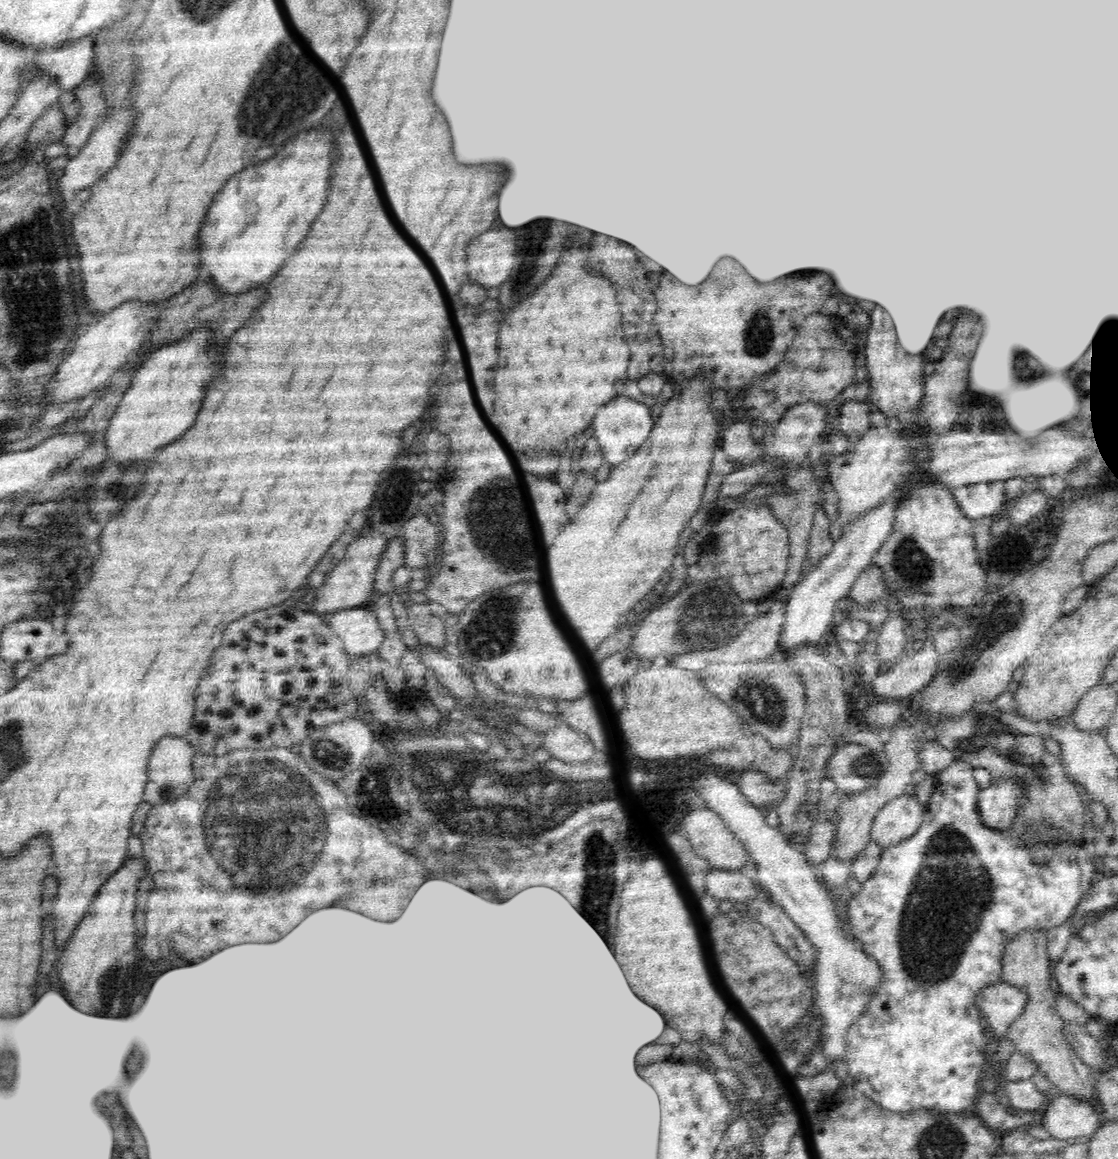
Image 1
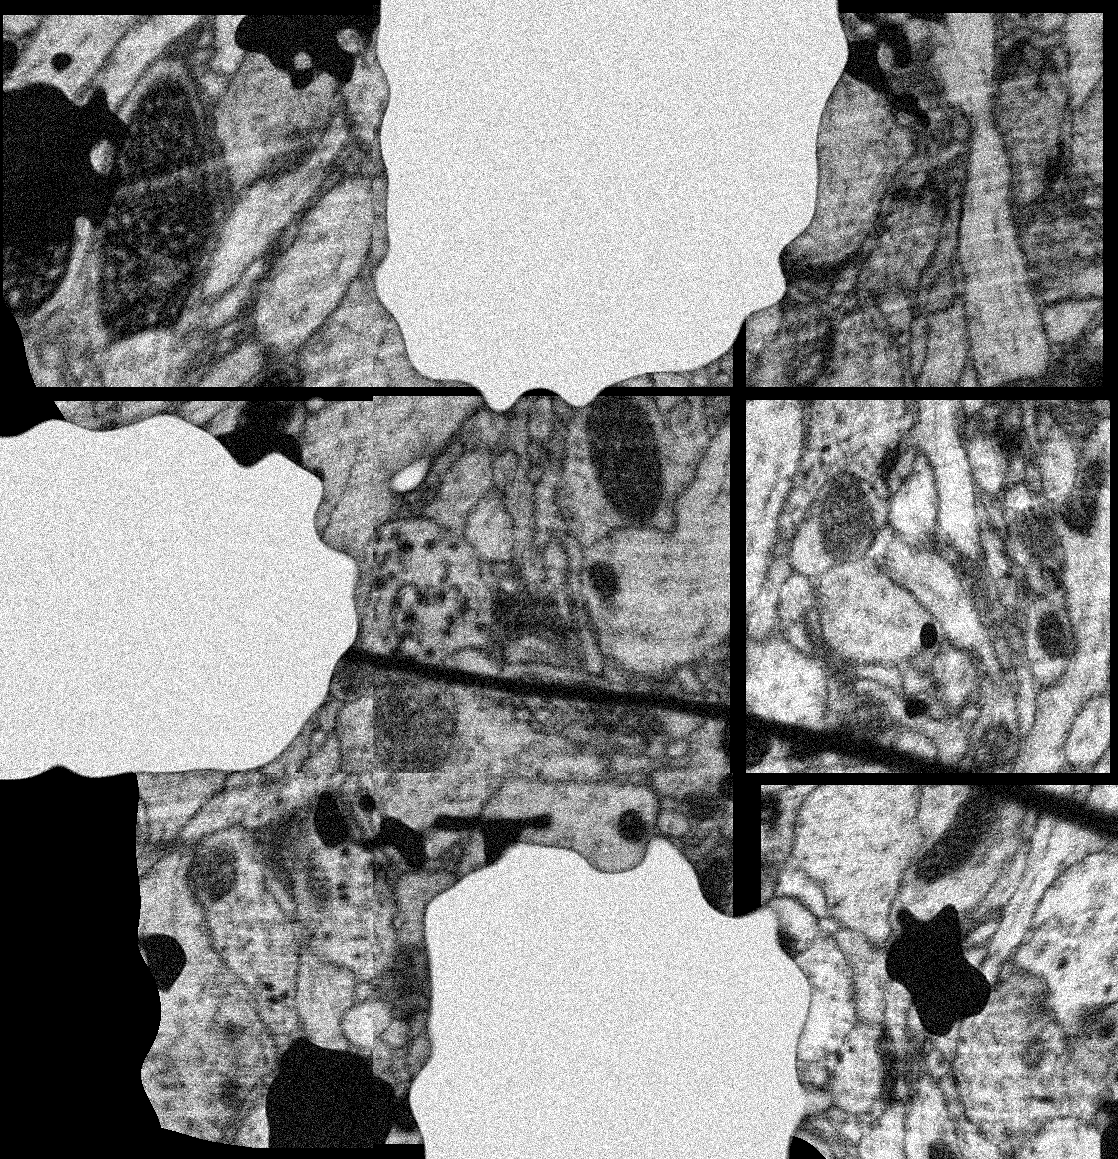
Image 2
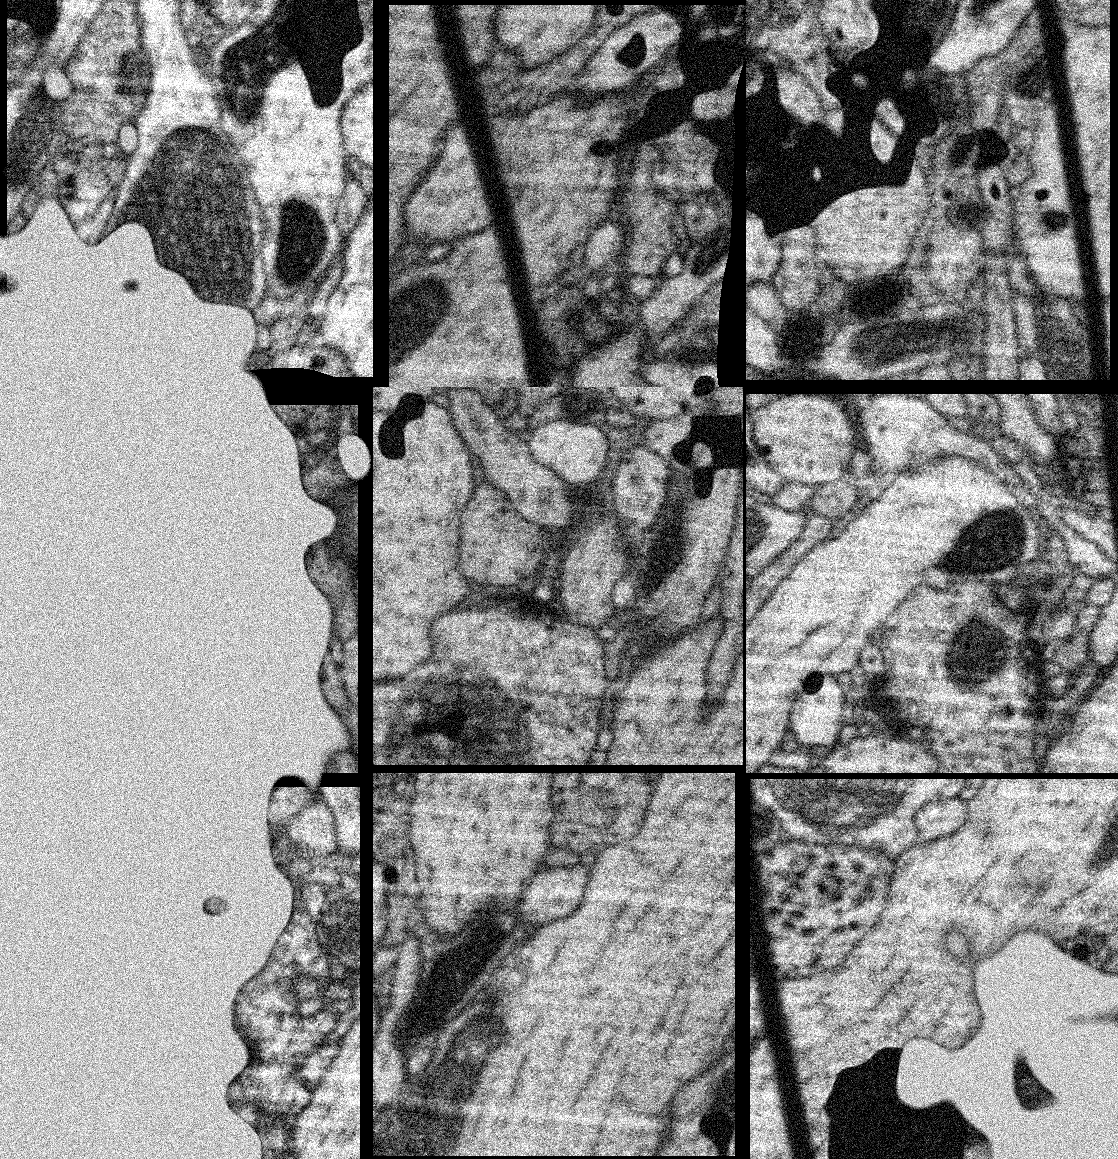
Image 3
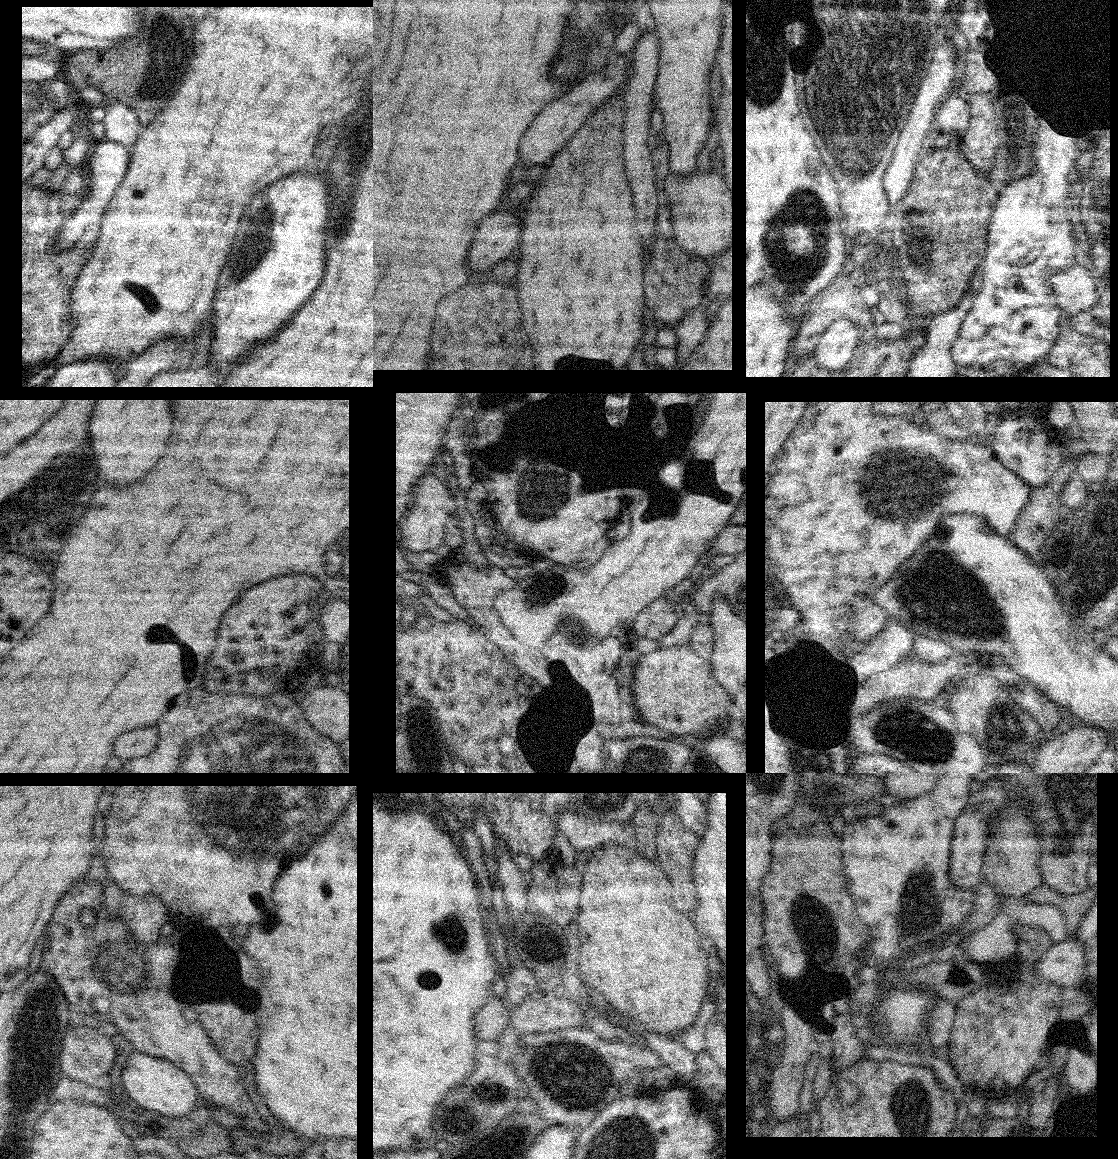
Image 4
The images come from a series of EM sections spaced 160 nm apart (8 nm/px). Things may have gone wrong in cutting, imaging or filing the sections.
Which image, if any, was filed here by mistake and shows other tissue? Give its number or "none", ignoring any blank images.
none

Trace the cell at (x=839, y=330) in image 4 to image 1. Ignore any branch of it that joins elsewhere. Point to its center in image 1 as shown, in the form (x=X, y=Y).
(x=801, y=427)

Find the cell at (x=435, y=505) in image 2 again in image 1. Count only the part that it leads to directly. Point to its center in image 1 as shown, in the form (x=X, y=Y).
(x=349, y=585)

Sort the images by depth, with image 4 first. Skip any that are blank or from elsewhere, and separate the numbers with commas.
4, 3, 1, 2

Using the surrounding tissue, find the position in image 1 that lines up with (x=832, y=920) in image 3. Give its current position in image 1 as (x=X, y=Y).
(x=248, y=663)

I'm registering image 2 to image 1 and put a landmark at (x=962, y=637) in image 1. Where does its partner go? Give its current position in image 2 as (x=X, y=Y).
(x=1069, y=468)

